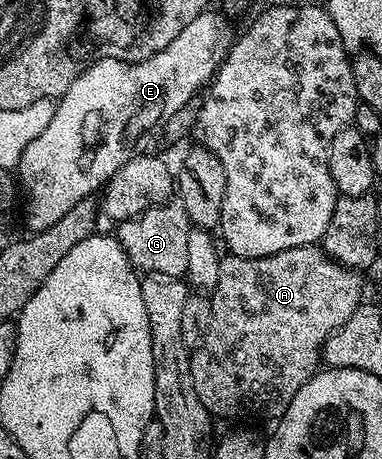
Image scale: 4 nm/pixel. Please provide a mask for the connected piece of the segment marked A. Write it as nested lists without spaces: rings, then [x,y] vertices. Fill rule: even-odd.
[[[319,244],[290,247],[286,251],[278,251],[274,255],[265,257],[234,257],[221,256],[218,267],[218,283],[210,294],[212,302],[212,324],[204,333],[204,342],[190,353],[190,375],[194,379],[194,391],[198,399],[208,409],[209,414],[221,413],[224,417],[273,417],[279,419],[284,416],[286,407],[294,395],[298,395],[300,388],[317,372],[322,361],[322,346],[330,334],[336,333],[350,315],[354,315],[356,308],[362,304],[360,292],[364,285],[360,282],[361,274],[354,269],[347,269],[332,260]]]

